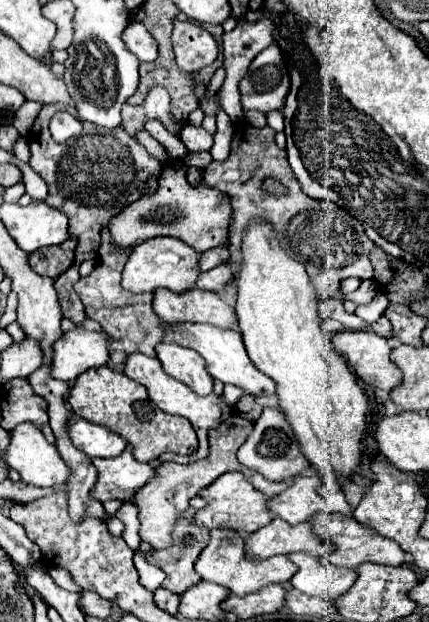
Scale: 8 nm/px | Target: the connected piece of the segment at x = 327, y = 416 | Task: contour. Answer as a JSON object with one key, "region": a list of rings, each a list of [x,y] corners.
{"region":[[[252,220],[242,234],[242,260],[236,278],[238,300],[236,300],[236,316],[238,326],[244,338],[246,352],[254,366],[268,374],[278,384],[278,400],[280,410],[288,414],[288,422],[292,422],[292,430],[300,438],[300,448],[312,466],[318,468],[322,476],[324,488],[332,484],[336,474],[350,476],[354,466],[360,462],[362,434],[364,434],[364,418],[366,418],[366,396],[356,382],[356,374],[350,370],[344,356],[340,356],[330,344],[328,336],[322,332],[322,320],[318,316],[318,294],[312,288],[312,280],[308,278],[304,266],[290,258],[276,238],[274,226],[266,220]]]}

